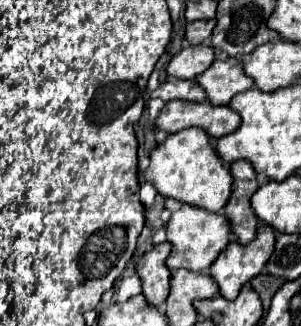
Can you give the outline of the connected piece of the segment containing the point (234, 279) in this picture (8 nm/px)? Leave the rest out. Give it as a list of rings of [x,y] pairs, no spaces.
[[[258,224],[258,236],[250,244],[230,242],[210,268],[210,276],[220,286],[220,294],[234,300],[240,288],[264,270],[274,244],[276,232],[268,224]]]

